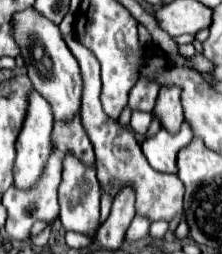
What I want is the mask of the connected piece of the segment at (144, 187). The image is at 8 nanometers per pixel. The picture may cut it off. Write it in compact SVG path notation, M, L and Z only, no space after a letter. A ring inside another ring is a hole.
M72 34L66 36L66 44L74 58L80 64L82 80L84 80L84 92L82 92L82 112L80 120L82 126L94 146L96 154L96 170L98 170L98 180L100 186L110 198L118 194L124 186L132 186L136 192L136 214L142 214L144 218L150 218L150 222L166 220L170 222L174 216L182 214L182 196L184 196L184 186L176 174L162 174L156 172L148 162L146 156L142 154L140 144L134 138L134 132L124 128L118 120L112 120L108 114L102 110L100 94L102 94L102 80L100 80L100 66L96 58L86 50Z

